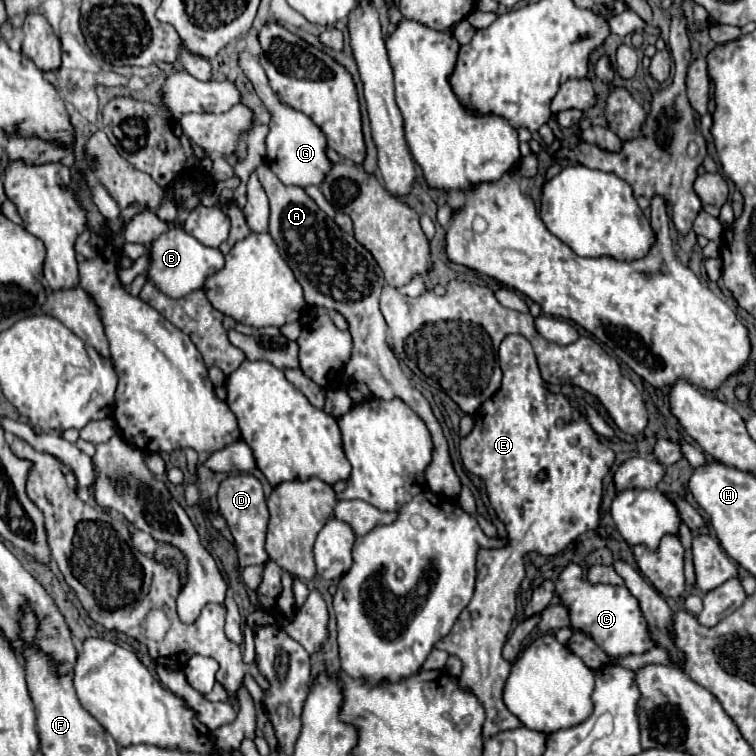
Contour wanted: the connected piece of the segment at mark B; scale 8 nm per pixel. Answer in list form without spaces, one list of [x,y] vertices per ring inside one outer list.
[[[172,227],[166,233],[162,233],[156,241],[148,245],[148,257],[150,257],[150,269],[148,269],[148,281],[156,283],[156,287],[168,295],[168,297],[184,297],[196,289],[202,289],[204,279],[224,267],[224,255],[220,249],[206,247],[192,235],[188,235],[184,229]]]

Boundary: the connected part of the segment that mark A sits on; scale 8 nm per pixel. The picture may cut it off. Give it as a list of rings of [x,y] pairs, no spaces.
[[[265,163],[256,167],[256,175],[270,199],[270,229],[268,233],[274,237],[274,241],[278,243],[278,249],[282,253],[282,257],[286,259],[286,263],[290,265],[290,269],[296,275],[296,281],[302,285],[304,289],[304,299],[308,305],[312,307],[324,307],[324,309],[334,309],[340,315],[344,315],[344,319],[348,321],[348,331],[352,335],[354,347],[352,347],[352,357],[344,367],[344,381],[352,383],[352,381],[364,381],[372,393],[376,393],[378,399],[402,399],[404,403],[408,403],[408,407],[412,407],[412,411],[416,411],[416,415],[420,415],[420,419],[424,419],[430,435],[432,435],[432,443],[434,443],[434,451],[432,451],[432,463],[426,467],[426,483],[430,487],[432,493],[436,495],[444,495],[444,497],[456,497],[460,493],[460,479],[454,473],[450,455],[448,455],[448,443],[442,437],[442,427],[436,421],[430,403],[424,399],[424,395],[420,391],[416,391],[410,383],[410,379],[404,375],[404,371],[400,369],[398,359],[394,357],[392,349],[386,343],[386,323],[384,317],[378,309],[378,297],[380,297],[380,289],[384,287],[384,275],[382,269],[378,267],[378,263],[374,261],[374,257],[370,255],[368,249],[364,249],[352,233],[344,233],[330,217],[326,217],[324,211],[318,209],[318,205],[304,193],[302,187],[288,187],[284,183],[280,183],[280,179],[276,179],[276,175],[272,173],[270,166]]]

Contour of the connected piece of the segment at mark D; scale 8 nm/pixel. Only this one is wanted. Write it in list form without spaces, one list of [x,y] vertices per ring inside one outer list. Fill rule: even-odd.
[[[246,473],[230,475],[220,483],[218,503],[220,503],[220,513],[226,519],[228,529],[234,537],[234,547],[238,553],[240,567],[266,563],[268,555],[264,549],[264,535],[266,535],[266,525],[268,525],[268,507],[266,507],[262,483],[254,475],[246,475]]]

